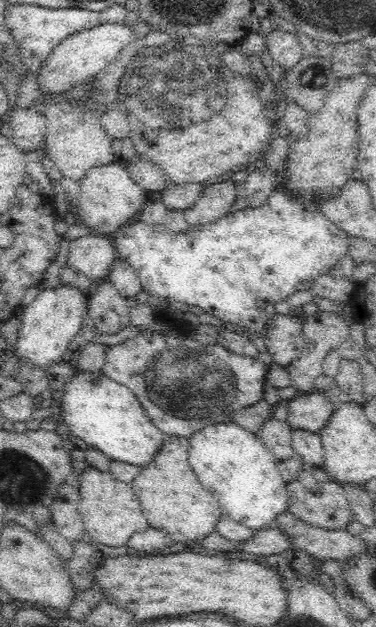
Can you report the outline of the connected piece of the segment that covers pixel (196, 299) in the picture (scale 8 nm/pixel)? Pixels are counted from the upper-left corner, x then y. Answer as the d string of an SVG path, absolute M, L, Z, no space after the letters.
M283 189L271 193L265 205L234 210L217 221L190 226L186 232L175 233L164 224L149 224L135 219L113 233L116 255L128 261L138 273L141 289L165 303L176 301L197 306L221 321L236 323L263 336L267 323L275 315L273 305L295 291L309 290L317 277L347 257L349 236L323 216L305 198L287 195Z

